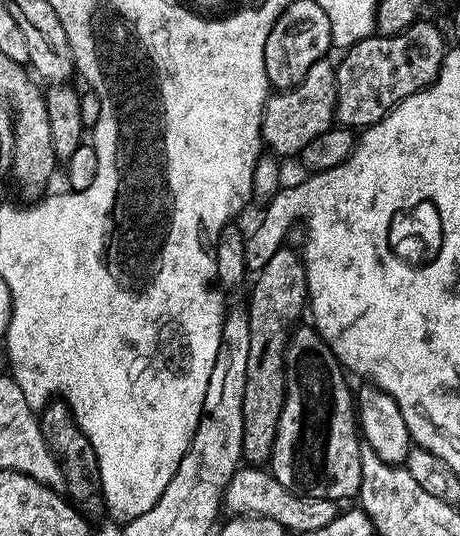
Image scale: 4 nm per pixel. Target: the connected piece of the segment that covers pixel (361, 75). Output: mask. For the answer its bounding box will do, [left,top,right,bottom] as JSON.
[335,18,444,130]

